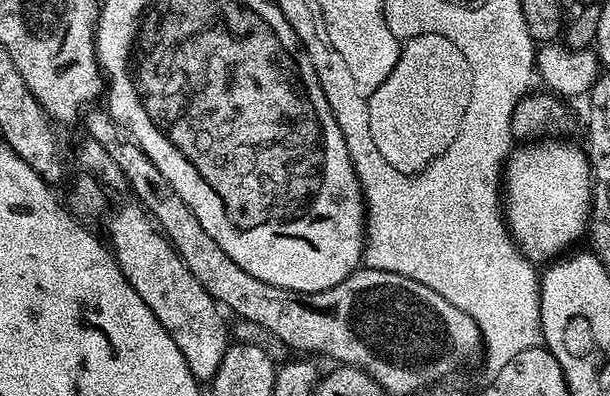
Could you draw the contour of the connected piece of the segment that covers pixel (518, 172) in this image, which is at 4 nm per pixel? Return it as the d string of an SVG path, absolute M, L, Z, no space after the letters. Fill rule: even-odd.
M542 138L523 144L523 148L511 151L504 169L506 227L519 252L532 262L550 262L587 235L592 195L590 161L579 145L569 144L566 138Z

